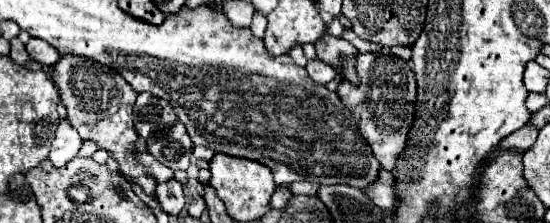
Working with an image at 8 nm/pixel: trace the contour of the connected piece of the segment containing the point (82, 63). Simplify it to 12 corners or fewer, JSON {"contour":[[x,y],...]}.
{"contour":[[62,56],[52,80],[84,142],[156,198],[136,162],[138,94],[116,70]]}

